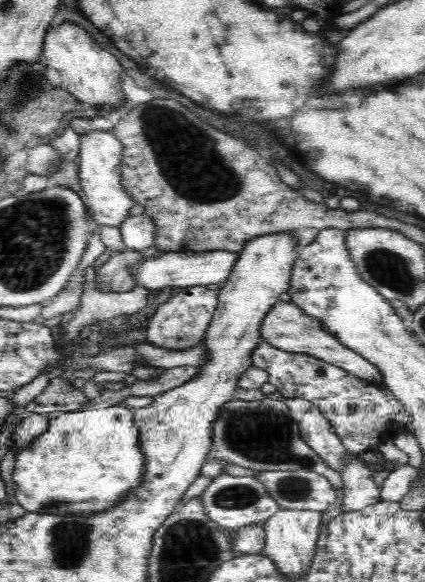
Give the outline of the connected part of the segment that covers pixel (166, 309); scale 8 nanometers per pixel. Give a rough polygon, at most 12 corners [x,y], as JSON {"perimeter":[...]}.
{"perimeter":[[184,287],[150,318],[146,342],[187,350],[205,340],[218,291]]}

